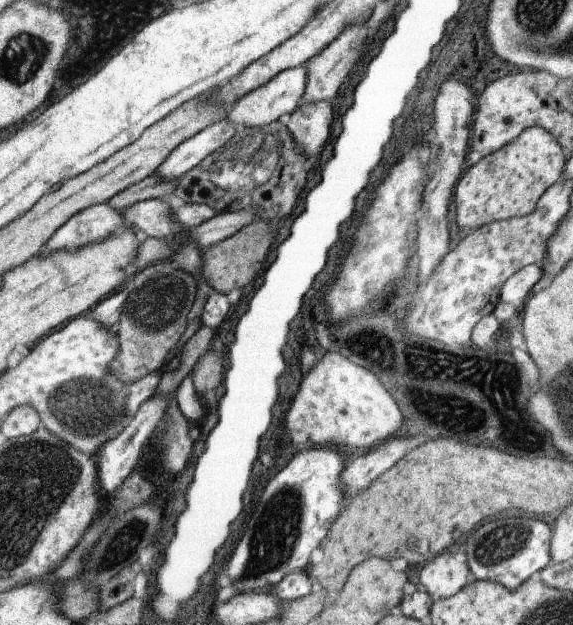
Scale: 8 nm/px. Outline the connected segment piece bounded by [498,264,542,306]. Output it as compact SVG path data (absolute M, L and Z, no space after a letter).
M526 265L517 270L510 278L505 280L501 286L498 301L509 302L518 306L527 300L531 288L541 279L541 265Z

